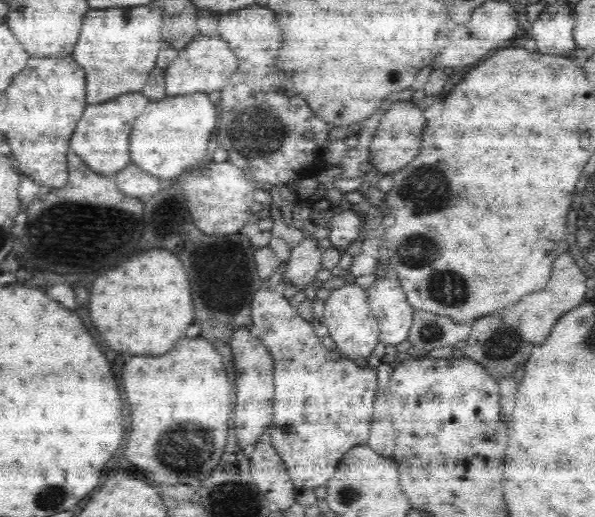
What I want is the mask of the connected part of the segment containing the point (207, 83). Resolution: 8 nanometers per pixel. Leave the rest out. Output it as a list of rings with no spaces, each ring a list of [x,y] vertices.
[[[194,37],[179,53],[179,57],[167,67],[167,96],[187,95],[195,91],[219,91],[225,87],[231,73],[237,69],[237,57],[233,55],[231,47],[221,37]]]

